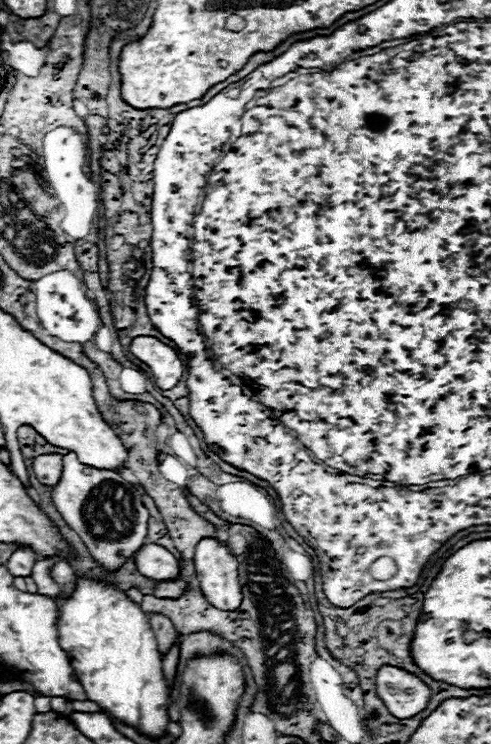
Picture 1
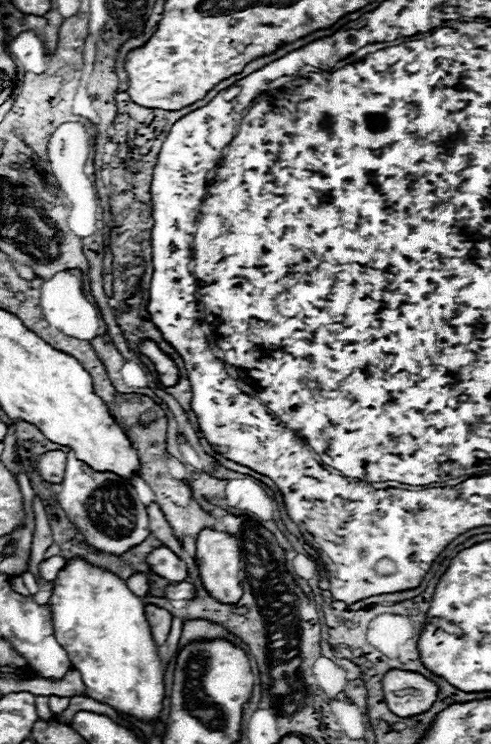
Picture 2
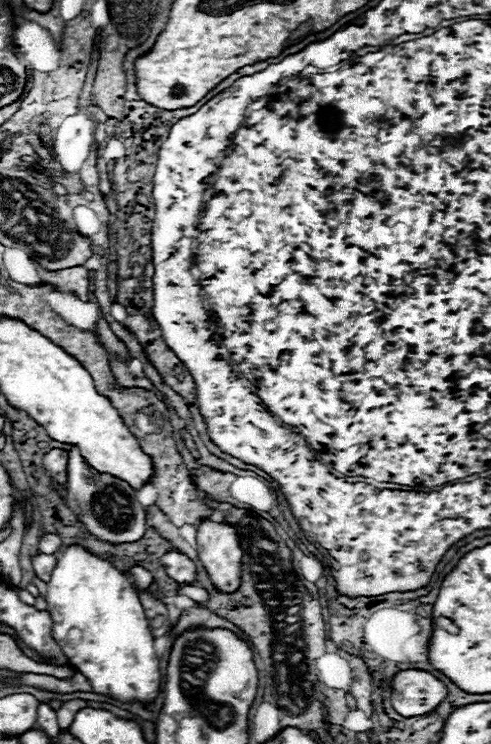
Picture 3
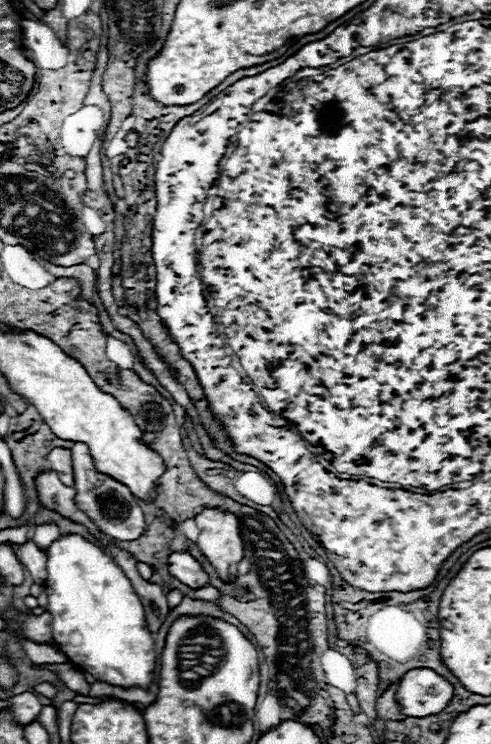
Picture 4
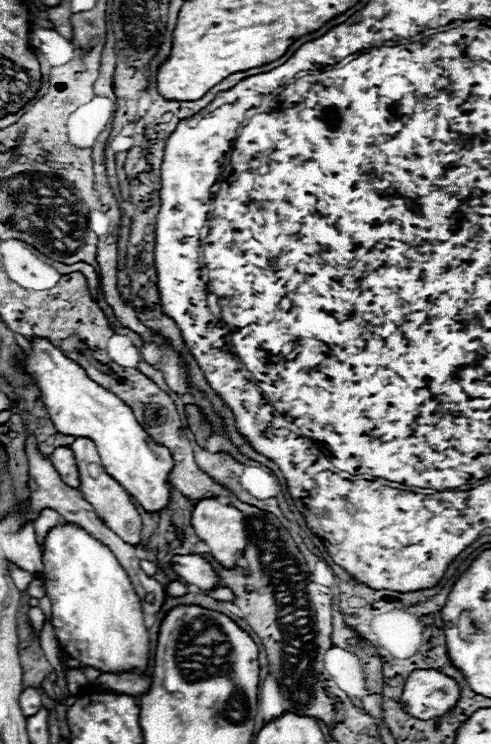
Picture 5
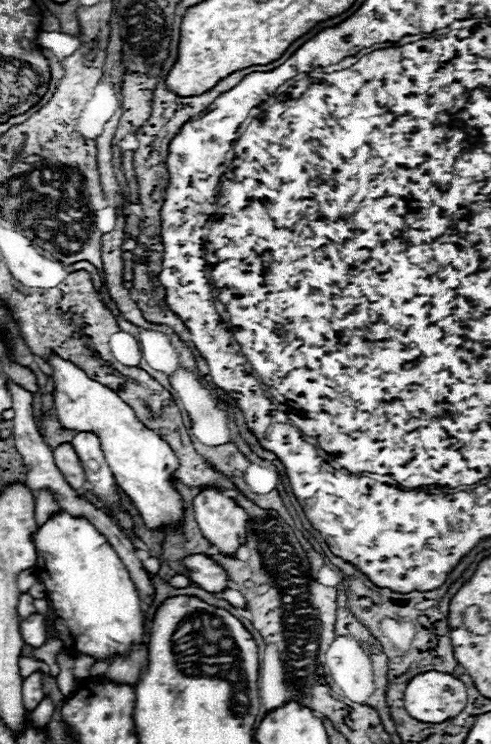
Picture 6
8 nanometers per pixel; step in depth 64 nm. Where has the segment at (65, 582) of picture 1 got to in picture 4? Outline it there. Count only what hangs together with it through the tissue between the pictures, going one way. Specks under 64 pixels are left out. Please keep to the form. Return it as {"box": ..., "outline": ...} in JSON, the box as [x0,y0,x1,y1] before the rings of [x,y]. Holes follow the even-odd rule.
{"box":[12,540,48,582],"outline":[[[32,540],[24,544],[12,544],[12,548],[14,548],[18,562],[24,564],[28,572],[32,574],[34,582],[44,582],[48,576],[46,574],[46,552],[42,552]]]}

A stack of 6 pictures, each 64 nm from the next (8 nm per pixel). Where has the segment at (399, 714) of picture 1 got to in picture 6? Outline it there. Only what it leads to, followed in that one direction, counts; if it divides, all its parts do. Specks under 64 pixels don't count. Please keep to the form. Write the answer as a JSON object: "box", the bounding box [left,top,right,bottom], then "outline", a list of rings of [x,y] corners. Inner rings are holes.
{"box":[404,672,464,724],"outline":[[[424,672],[414,676],[404,692],[406,712],[420,722],[440,724],[444,720],[456,718],[464,706],[464,682],[442,672]]]}

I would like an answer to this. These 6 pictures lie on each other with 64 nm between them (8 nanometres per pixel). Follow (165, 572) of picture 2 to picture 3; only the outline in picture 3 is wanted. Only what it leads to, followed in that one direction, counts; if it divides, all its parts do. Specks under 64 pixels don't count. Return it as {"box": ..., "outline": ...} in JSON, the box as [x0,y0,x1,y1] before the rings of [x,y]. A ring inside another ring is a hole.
{"box":[162,552,196,584],"outline":[[[168,552],[162,556],[162,564],[170,578],[174,578],[178,584],[194,584],[196,582],[196,564],[180,552]]]}

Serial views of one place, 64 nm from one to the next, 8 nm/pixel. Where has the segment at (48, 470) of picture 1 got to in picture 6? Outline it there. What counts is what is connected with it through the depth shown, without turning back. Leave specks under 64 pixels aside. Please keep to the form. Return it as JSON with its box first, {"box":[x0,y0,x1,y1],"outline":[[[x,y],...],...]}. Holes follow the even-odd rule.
{"box":[54,442,84,488],"outline":[[[70,442],[60,444],[60,446],[54,450],[54,460],[56,460],[56,466],[60,468],[60,472],[64,474],[66,482],[68,482],[72,488],[82,488],[82,486],[84,486],[84,468],[82,468],[80,458],[78,458],[78,454],[74,452],[74,448],[72,448]]]}

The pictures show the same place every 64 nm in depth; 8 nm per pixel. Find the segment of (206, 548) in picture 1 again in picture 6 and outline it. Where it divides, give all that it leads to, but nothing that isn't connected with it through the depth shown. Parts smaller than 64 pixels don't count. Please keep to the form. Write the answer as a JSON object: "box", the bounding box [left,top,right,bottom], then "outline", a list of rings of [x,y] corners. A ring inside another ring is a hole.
{"box":[194,488,248,554],"outline":[[[202,488],[194,498],[194,518],[202,536],[212,542],[222,554],[234,554],[246,542],[248,512],[220,488]]]}

